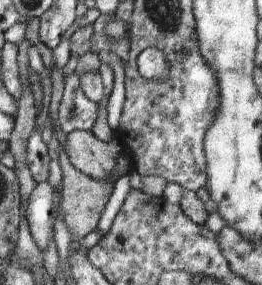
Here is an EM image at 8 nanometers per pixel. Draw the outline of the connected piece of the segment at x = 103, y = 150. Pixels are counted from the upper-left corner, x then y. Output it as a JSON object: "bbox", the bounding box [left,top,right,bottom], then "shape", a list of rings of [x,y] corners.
{"bbox":[66,130,125,181],"shape":[[[75,130],[66,137],[66,152],[70,163],[81,173],[98,181],[111,180],[118,155],[125,148],[118,139],[103,143],[91,131]]]}

